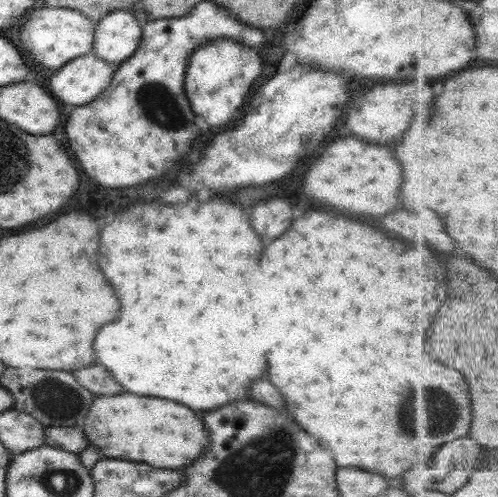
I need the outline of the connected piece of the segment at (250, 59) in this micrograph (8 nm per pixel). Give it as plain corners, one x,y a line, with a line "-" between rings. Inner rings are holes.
219,38
219,40
207,40
200,42
188,56
187,64
184,70
184,93
189,100
193,114
201,116
209,126
227,126
227,122
235,120
239,116
239,106
243,104
243,96
247,94
247,90
251,88
251,84
259,74
261,74
261,60
259,56
253,52
245,52
247,48
227,40
227,38

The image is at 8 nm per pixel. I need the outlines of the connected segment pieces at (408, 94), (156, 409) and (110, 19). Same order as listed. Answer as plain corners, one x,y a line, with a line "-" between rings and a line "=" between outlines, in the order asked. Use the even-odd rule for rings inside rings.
419,84
377,86
353,102
353,106
347,110
345,128
351,134
361,136
367,142
387,144
387,142
393,142
409,126
409,118
413,114
411,106
429,104
429,102
433,102
433,92
431,92
431,86
427,86
427,84
425,86
419,86
=
135,394
94,395
92,400
87,414
75,427
86,438
87,447
99,448
100,459
123,458
181,471
208,445
203,424
186,406
=
123,10
109,12
105,18
95,22
91,53
114,65
127,60
140,43
140,25

